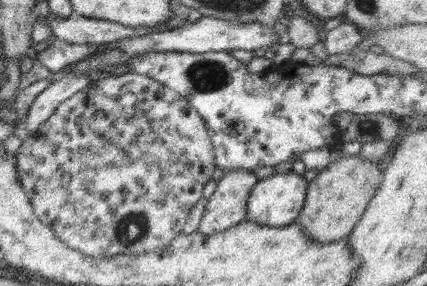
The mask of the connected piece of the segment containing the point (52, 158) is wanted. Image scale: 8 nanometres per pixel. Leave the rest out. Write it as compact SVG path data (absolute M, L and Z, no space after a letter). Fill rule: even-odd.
M131 72L111 75L87 83L87 86L57 105L55 112L32 135L23 135L23 144L17 153L17 172L25 194L29 197L34 213L43 223L48 224L55 236L69 248L85 256L112 257L119 254L139 255L153 252L169 244L179 233L191 214L193 207L202 197L203 187L209 182L216 168L213 146L204 119L188 103L185 97L161 81L145 74Z

